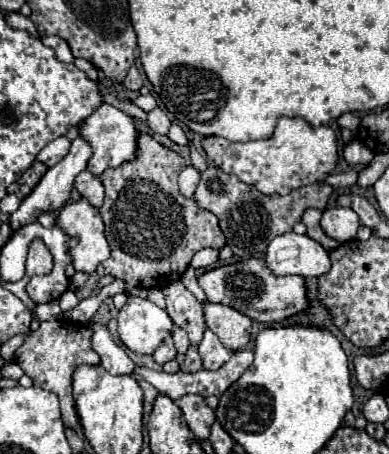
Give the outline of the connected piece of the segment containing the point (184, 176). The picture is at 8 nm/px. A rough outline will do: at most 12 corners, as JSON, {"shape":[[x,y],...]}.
{"shape":[[187,166],[179,174],[179,190],[185,198],[193,198],[199,172]]}

